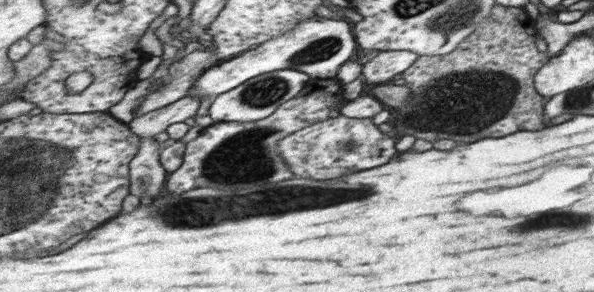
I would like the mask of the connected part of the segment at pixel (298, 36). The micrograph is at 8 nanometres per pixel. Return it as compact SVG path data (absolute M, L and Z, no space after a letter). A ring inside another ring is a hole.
M315 16L298 24L291 32L278 36L273 40L260 44L254 50L248 50L238 57L233 57L226 62L221 62L206 70L196 82L192 97L207 99L207 105L219 95L225 94L251 81L256 76L266 75L270 72L299 69L314 78L336 78L342 70L341 62L347 62L357 52L353 30L343 20L329 20L323 16Z

